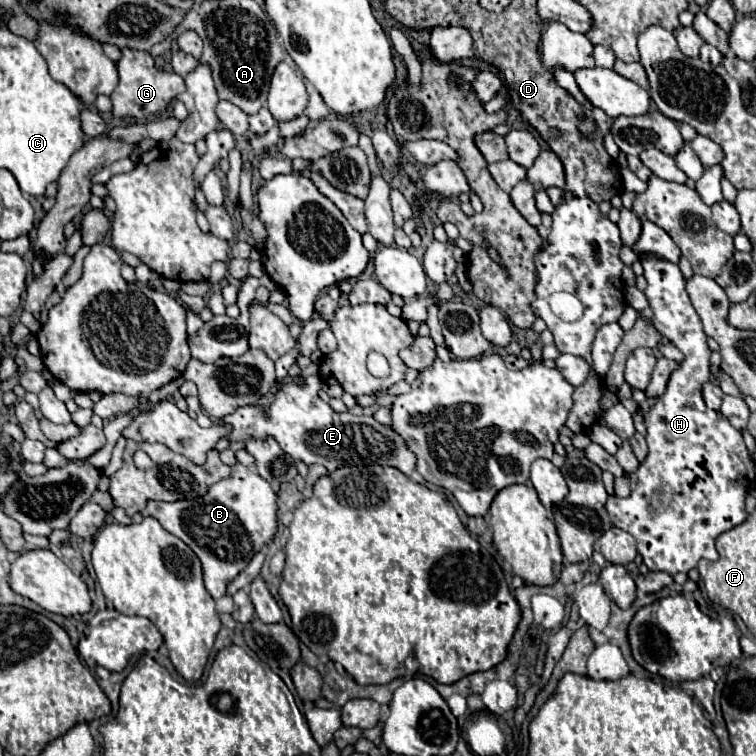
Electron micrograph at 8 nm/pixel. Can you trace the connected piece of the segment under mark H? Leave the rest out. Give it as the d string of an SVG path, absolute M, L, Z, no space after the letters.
M653 256L641 258L641 264L647 280L645 296L653 310L653 326L685 354L685 360L681 362L679 370L671 374L665 394L647 414L649 454L645 462L641 462L637 472L629 474L631 480L629 498L609 498L607 514L617 528L627 530L635 538L637 552L643 556L643 562L647 564L649 570L661 570L675 576L677 572L689 572L691 568L695 568L701 558L707 560L719 558L715 550L715 538L747 518L745 494L751 480L755 480L755 466L753 466L753 458L745 448L741 432L735 430L721 412L707 410L703 402L701 386L709 380L711 374L709 372L711 350L707 346L707 336L703 332L699 316L691 306L689 294L685 290L685 278L679 266L671 262L663 262Z

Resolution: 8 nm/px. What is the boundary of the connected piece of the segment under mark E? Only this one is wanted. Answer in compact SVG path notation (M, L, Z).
M287 374L277 388L271 404L267 408L263 406L241 406L233 414L227 414L221 418L221 424L231 426L229 434L225 436L229 442L243 442L249 440L265 440L275 438L277 444L285 454L289 454L293 460L303 460L307 466L321 464L329 472L341 468L341 466L369 466L369 464L381 464L381 466L393 466L399 468L403 474L411 476L415 470L415 456L407 450L405 442L391 430L389 426L381 426L373 416L359 416L351 422L351 418L337 414L327 402L319 398L319 386L321 380L317 376L307 376L303 382L299 382L295 376Z

